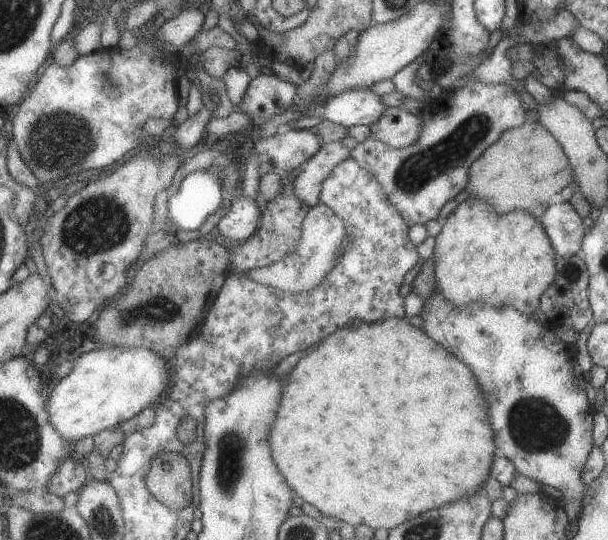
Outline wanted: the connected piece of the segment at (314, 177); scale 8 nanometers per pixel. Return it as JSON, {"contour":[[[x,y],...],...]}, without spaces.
{"contour":[[[321,153],[304,166],[294,184],[302,201],[311,207],[321,204],[319,196],[324,191],[324,185],[321,185]]]}

